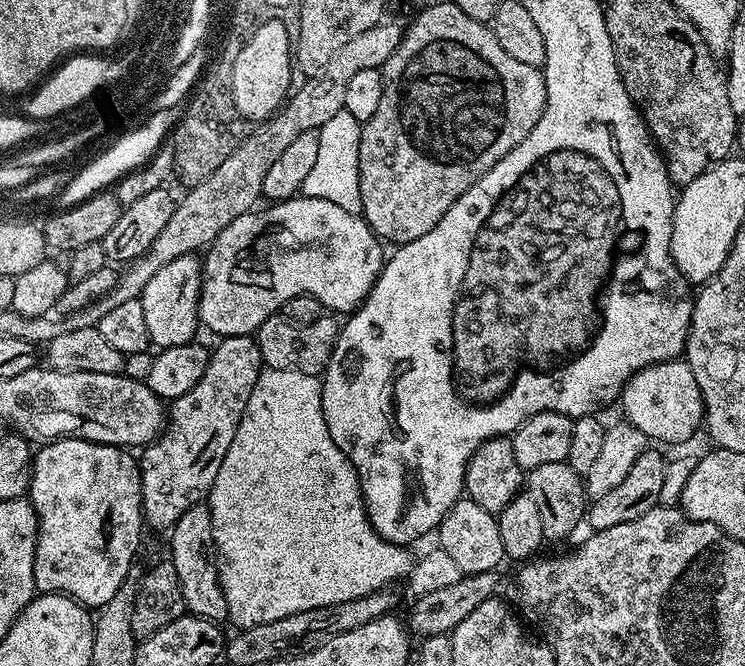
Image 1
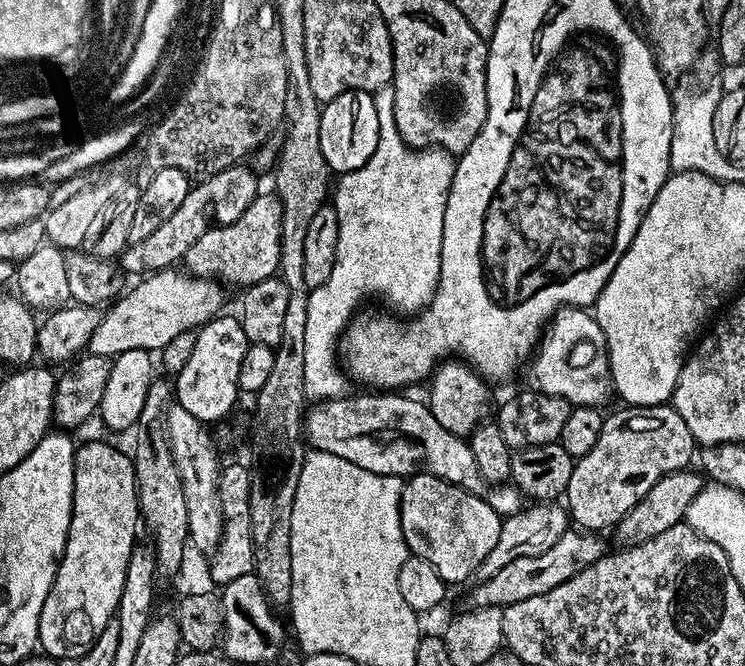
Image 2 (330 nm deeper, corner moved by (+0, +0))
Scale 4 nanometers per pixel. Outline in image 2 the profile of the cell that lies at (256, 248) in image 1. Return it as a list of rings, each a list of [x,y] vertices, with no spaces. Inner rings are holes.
[[[175,267],[163,268],[161,272],[145,275],[141,280],[144,281],[134,285],[129,292],[127,289],[107,309],[109,312],[101,315],[98,330],[88,339],[87,351],[91,355],[114,358],[126,350],[159,350],[177,334],[199,329],[213,316],[221,315],[223,308],[220,307],[224,304],[226,291],[223,283],[206,276],[193,276]]]

